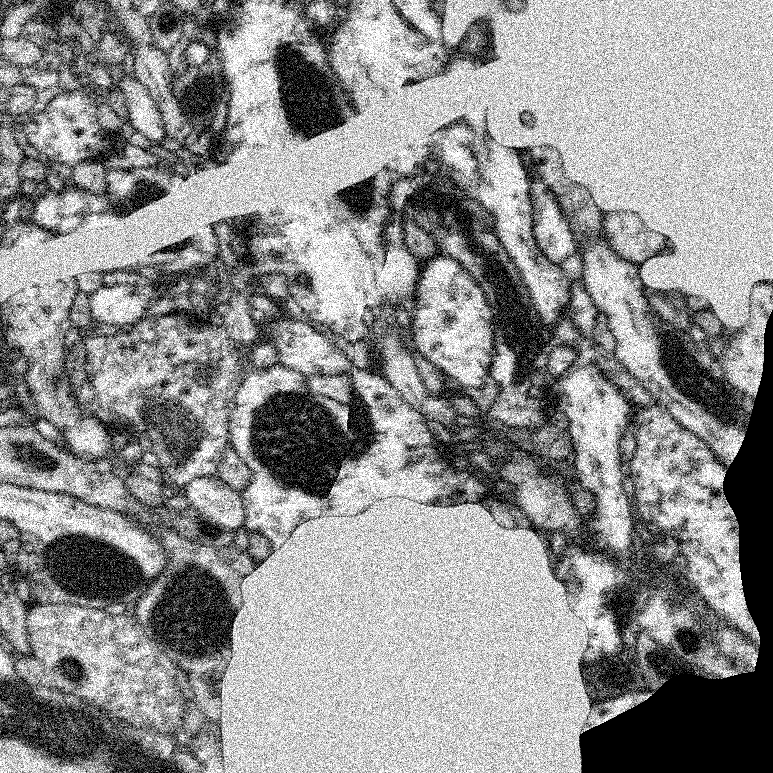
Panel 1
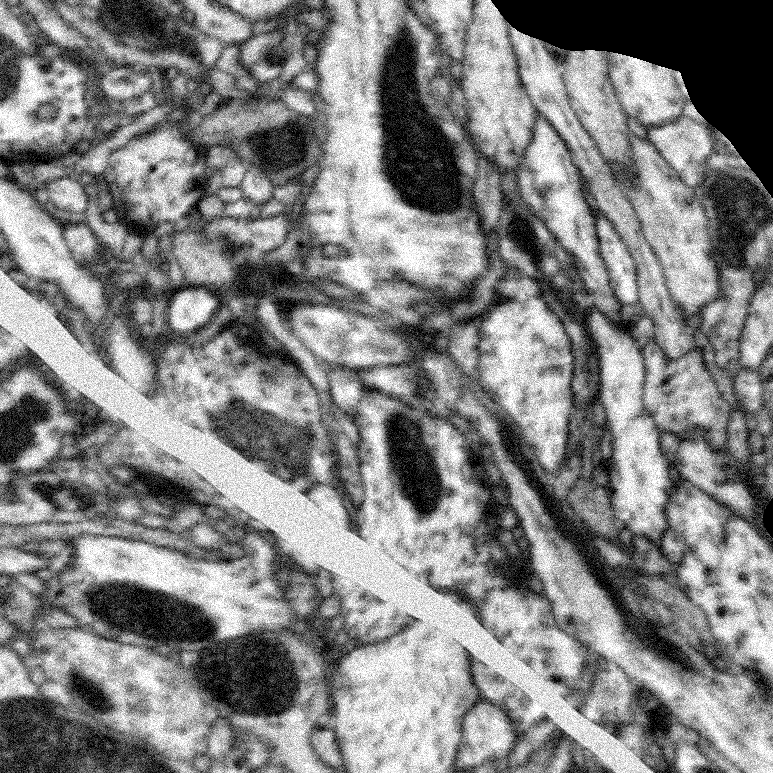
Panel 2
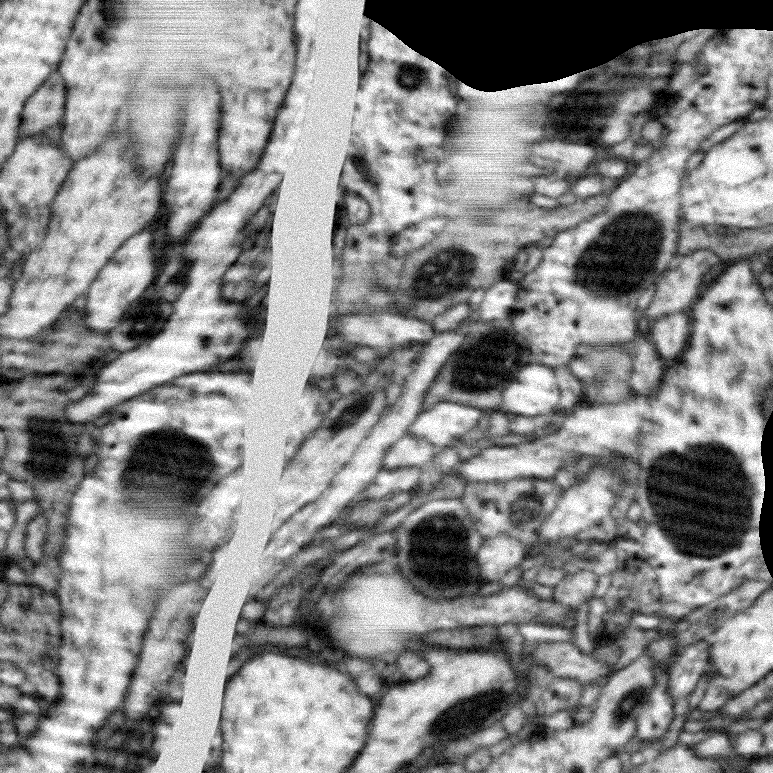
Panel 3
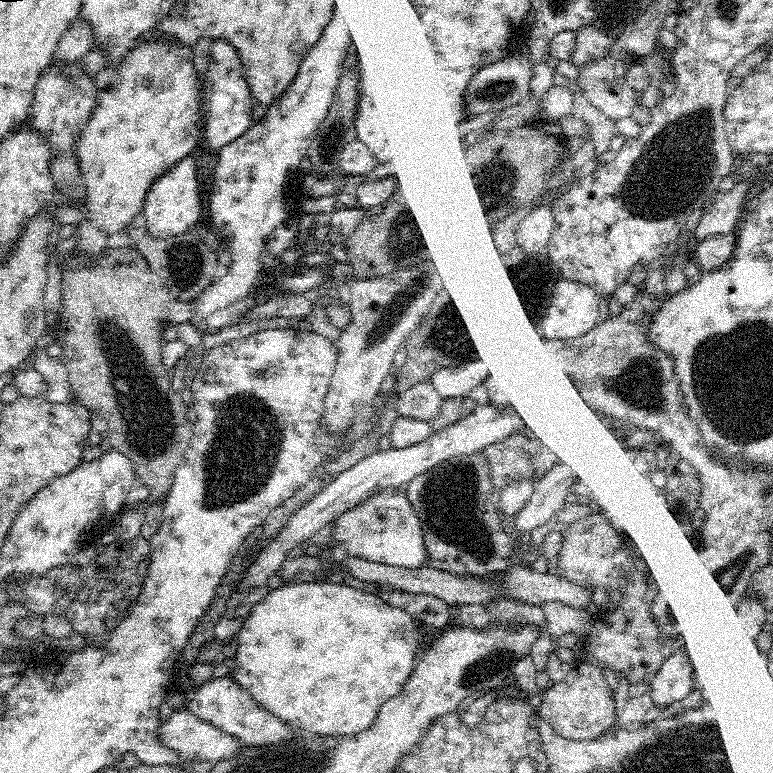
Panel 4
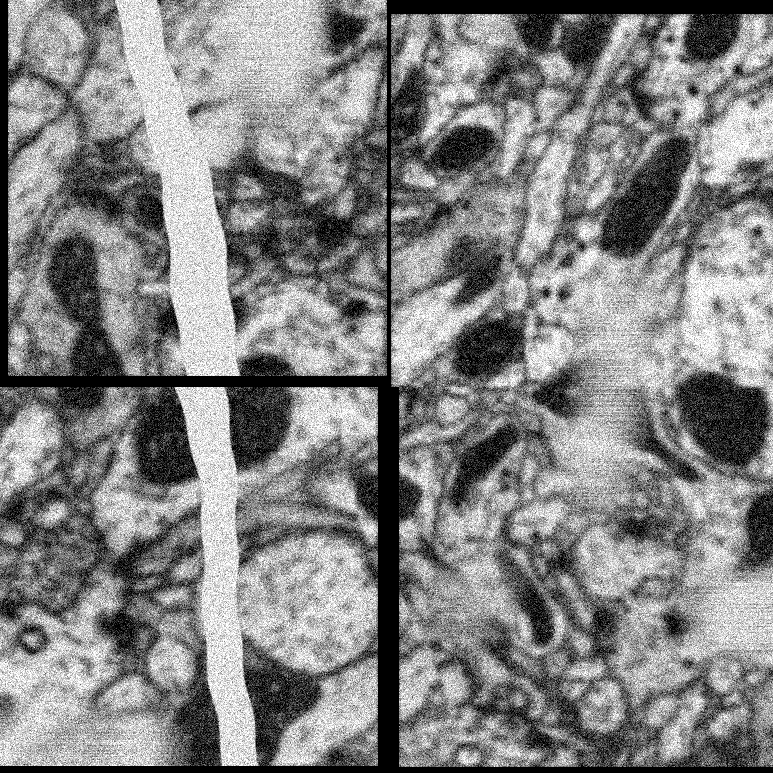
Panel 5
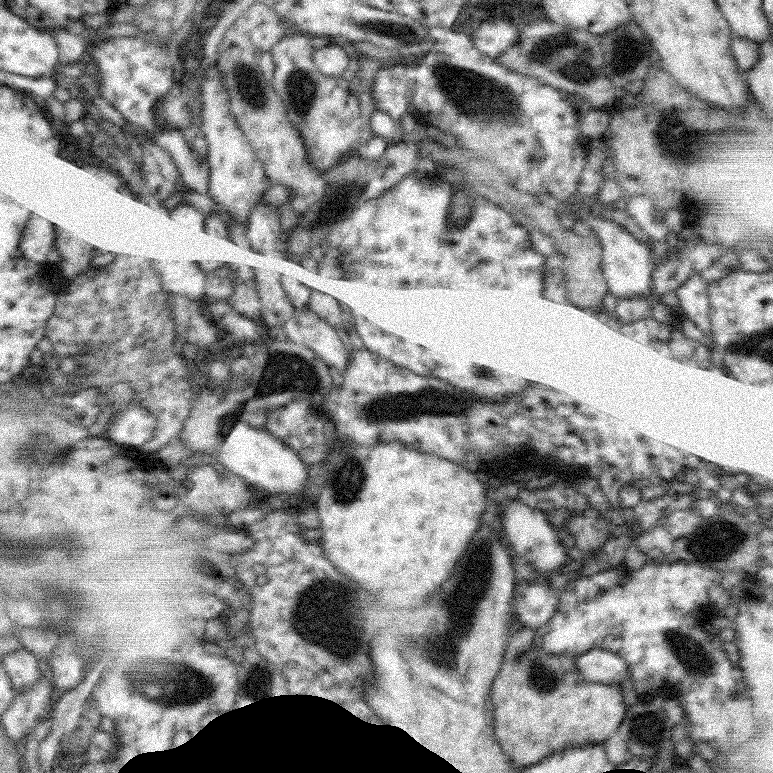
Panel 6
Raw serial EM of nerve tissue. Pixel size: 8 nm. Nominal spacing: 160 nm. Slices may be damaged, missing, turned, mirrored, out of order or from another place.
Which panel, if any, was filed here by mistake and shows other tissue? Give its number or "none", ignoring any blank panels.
none

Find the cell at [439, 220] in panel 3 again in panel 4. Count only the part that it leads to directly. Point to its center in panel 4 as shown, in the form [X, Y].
[373, 193]

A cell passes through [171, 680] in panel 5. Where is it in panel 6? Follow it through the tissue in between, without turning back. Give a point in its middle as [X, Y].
[536, 604]

